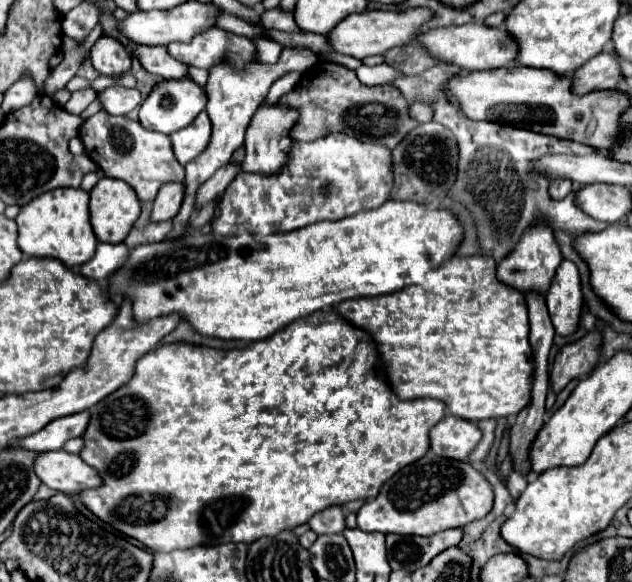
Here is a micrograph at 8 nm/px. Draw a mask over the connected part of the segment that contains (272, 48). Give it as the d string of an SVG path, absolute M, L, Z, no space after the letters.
M266 37L251 38L253 44L257 44L257 60L265 64L274 64L278 61L282 48L277 43L264 38Z

